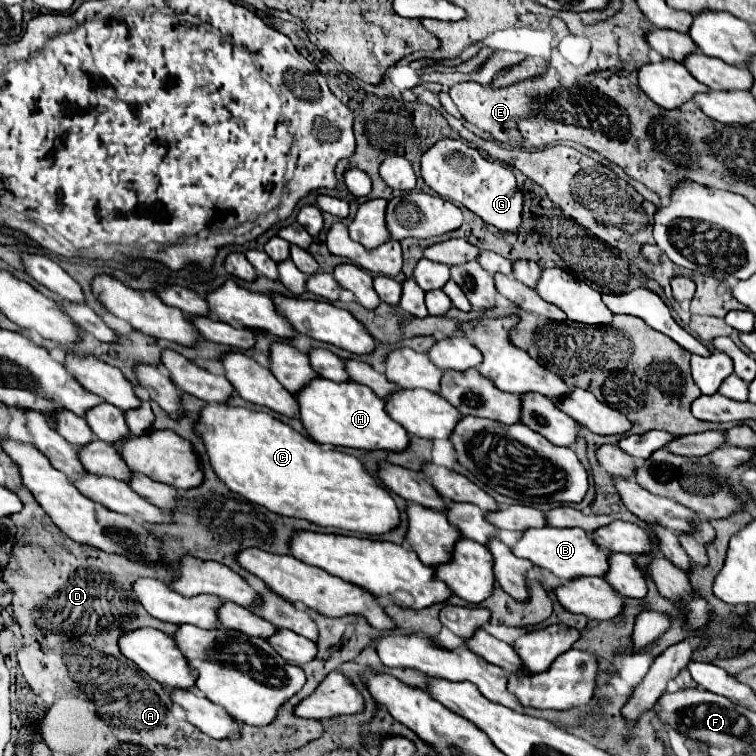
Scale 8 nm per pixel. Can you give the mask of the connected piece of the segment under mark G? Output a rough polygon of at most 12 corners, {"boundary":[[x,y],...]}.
{"boundary":[[439,140],[421,176],[441,198],[517,234],[513,172],[461,140]]}

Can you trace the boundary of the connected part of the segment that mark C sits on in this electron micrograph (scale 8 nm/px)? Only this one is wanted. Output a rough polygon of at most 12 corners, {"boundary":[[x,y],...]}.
{"boundary":[[207,404],[217,476],[275,514],[367,536],[401,524],[355,456],[269,412]]}

